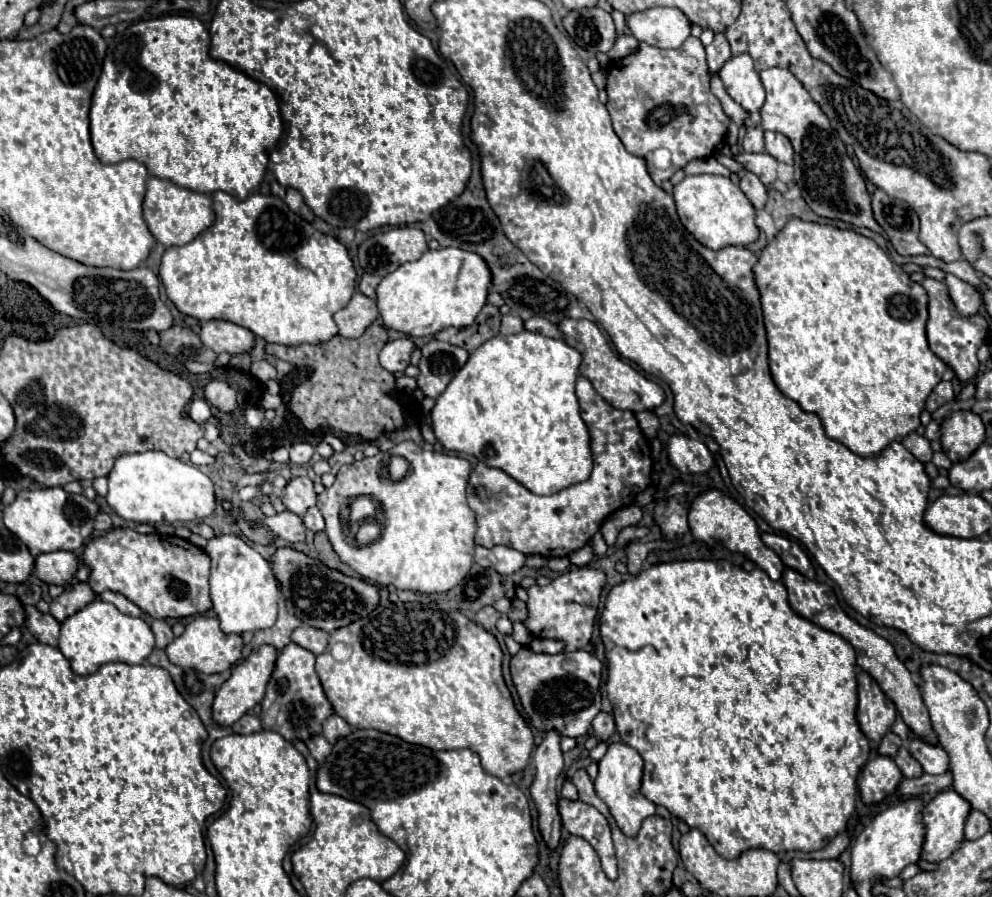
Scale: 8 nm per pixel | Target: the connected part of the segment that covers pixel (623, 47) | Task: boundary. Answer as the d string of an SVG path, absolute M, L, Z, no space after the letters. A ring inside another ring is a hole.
M624 34L624 36L618 36L612 50L608 52L608 58L610 60L620 60L632 52L638 50L638 40L632 36L632 34Z

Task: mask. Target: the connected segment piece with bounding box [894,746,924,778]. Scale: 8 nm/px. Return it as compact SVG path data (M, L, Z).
M902 746L902 748L898 750L894 762L896 762L898 768L902 770L904 778L916 778L916 776L922 776L922 774L924 774L924 772L922 772L922 766L910 756L910 752L908 752L906 746Z

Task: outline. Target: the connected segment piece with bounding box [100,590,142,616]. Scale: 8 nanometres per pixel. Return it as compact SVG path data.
M108 590L108 592L102 592L102 594L100 594L100 600L114 604L122 614L142 616L142 610L140 610L134 602L130 602L126 596L122 596L122 594L118 594L118 592L110 592L110 590Z

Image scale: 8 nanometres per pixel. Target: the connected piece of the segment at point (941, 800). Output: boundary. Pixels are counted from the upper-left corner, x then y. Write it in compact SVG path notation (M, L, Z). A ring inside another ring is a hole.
M938 792L922 810L926 834L920 860L942 862L948 858L962 844L968 812L970 804L958 792Z

